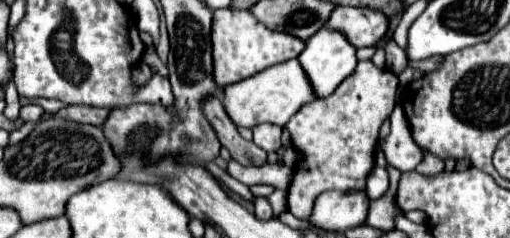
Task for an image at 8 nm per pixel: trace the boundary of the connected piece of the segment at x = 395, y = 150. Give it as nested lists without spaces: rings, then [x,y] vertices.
[[[401,105],[393,109],[389,121],[391,121],[391,133],[383,141],[383,147],[381,147],[385,153],[385,159],[391,167],[399,169],[401,173],[413,171],[423,159],[423,153],[421,149],[417,149],[417,143],[409,135],[409,125],[407,125]]]

